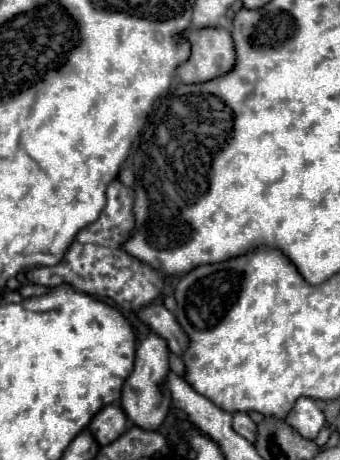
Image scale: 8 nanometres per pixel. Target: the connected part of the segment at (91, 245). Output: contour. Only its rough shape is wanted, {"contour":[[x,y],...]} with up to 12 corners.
{"contour":[[108,184],[98,220],[60,264],[28,280],[72,286],[138,310],[164,276],[120,244],[134,226],[134,190]]}

